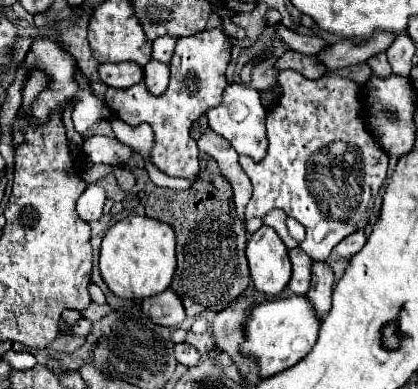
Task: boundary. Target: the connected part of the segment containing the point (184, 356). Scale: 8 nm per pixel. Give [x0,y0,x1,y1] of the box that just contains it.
[175,342,201,368]

